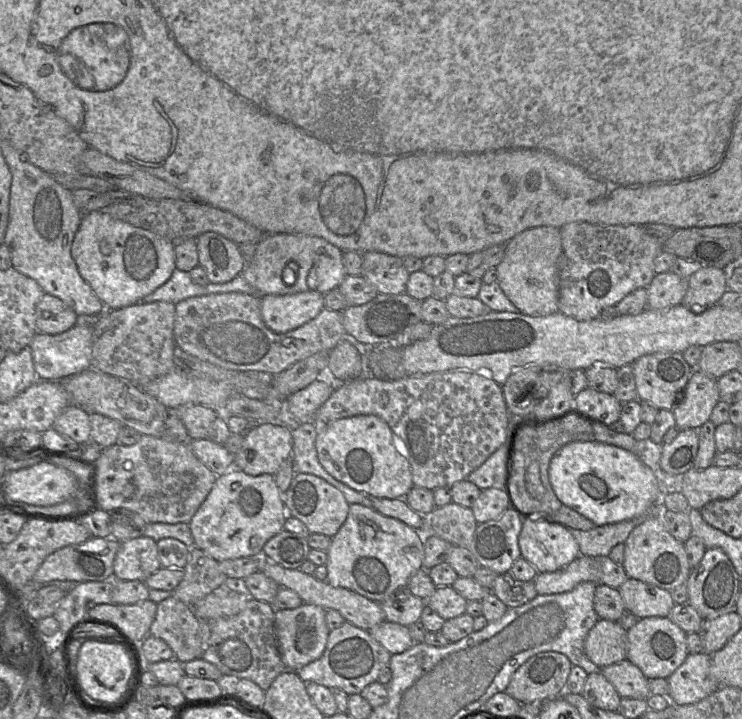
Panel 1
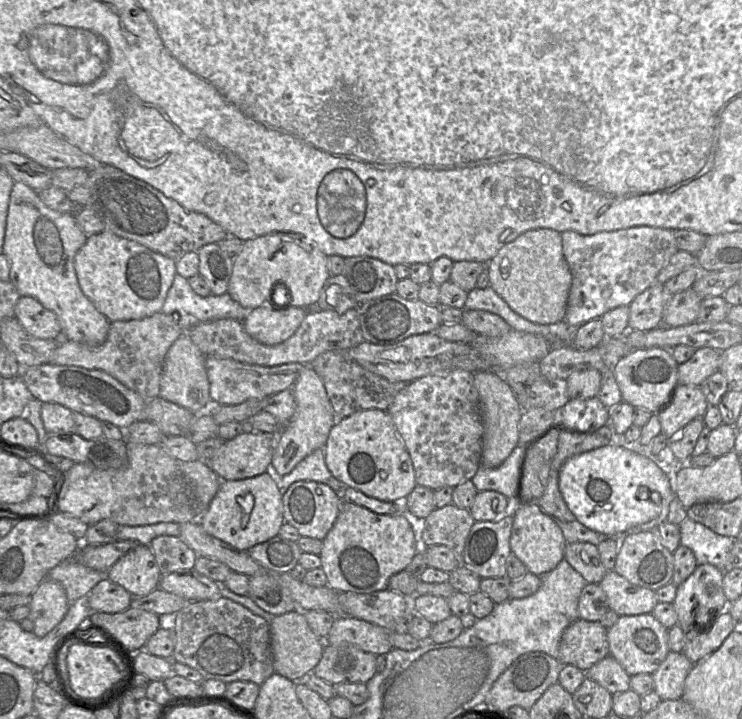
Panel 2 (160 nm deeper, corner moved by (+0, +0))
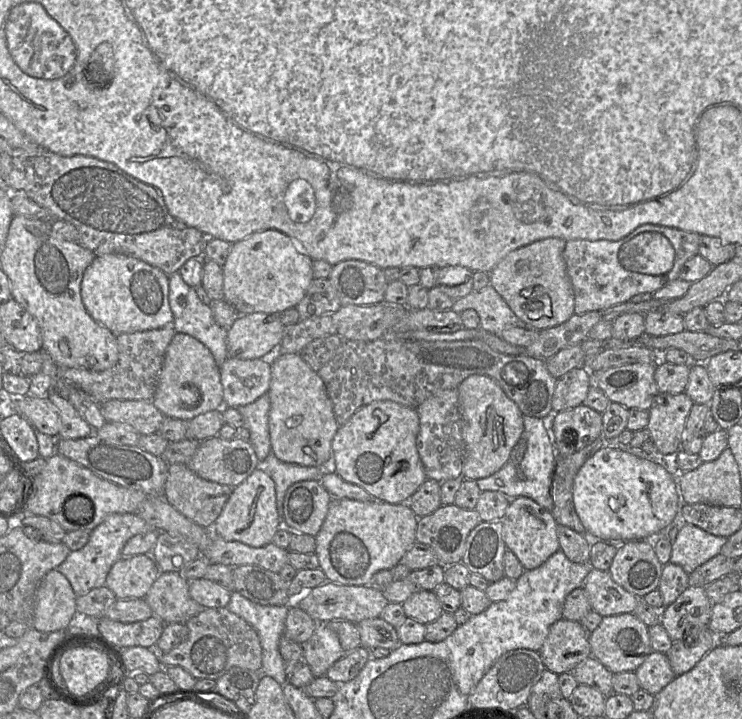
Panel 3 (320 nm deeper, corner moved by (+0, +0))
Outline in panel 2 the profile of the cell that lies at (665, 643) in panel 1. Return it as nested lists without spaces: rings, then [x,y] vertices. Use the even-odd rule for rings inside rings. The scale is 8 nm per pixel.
[[[639,614],[619,616],[616,623],[607,629],[609,655],[630,675],[652,674],[667,656],[669,650],[665,628],[653,615]]]

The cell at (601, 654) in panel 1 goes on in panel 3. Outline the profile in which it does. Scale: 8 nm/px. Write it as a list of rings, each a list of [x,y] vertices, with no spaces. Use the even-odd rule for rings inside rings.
[[[559,619],[554,622],[538,650],[542,662],[547,670],[556,674],[571,672],[581,661],[591,656],[591,648],[588,641],[589,633],[578,621]]]

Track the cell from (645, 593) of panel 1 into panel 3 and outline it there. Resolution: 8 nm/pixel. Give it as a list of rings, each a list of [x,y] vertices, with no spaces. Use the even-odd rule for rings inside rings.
[[[590,569],[585,577],[583,589],[587,593],[591,608],[602,617],[632,613],[638,598],[617,584],[608,571]]]

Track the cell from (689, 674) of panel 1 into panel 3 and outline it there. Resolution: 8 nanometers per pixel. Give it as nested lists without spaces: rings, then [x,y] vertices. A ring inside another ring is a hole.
[[[652,651],[635,670],[640,688],[656,695],[675,677],[665,653]]]

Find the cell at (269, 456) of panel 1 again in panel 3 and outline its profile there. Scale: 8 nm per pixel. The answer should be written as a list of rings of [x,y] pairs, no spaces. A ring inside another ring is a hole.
[[[215,436],[199,443],[187,466],[205,480],[236,487],[259,468],[259,464],[250,441]]]

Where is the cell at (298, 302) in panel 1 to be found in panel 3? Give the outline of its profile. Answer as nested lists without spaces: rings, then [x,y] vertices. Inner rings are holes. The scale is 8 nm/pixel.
[[[262,312],[240,315],[228,329],[226,339],[228,357],[242,360],[267,358],[272,350],[280,346],[285,330],[286,327],[282,324],[278,315]]]

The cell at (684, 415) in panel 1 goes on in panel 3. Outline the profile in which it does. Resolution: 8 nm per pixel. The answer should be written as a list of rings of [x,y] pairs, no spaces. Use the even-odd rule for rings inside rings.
[[[685,393],[659,394],[649,408],[647,430],[650,439],[662,454],[677,453],[682,446],[683,431],[694,405]]]

